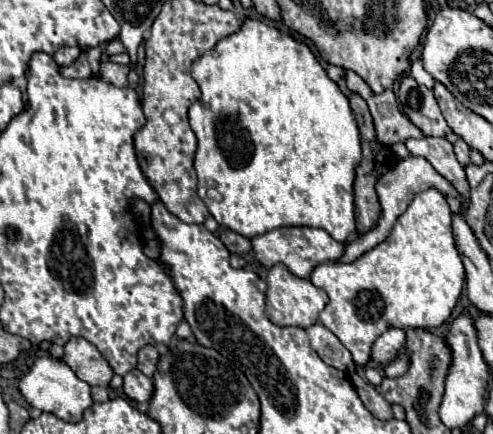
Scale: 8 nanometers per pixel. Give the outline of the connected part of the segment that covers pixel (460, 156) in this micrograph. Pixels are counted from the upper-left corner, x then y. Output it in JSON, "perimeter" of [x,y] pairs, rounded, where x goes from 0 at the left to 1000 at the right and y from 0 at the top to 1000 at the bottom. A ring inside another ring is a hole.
{"perimeter":[[[935,320],[923,329],[923,357],[927,357],[927,371],[931,371],[939,385],[955,376],[955,366],[951,366],[951,334],[947,334],[943,325],[935,325]]]}

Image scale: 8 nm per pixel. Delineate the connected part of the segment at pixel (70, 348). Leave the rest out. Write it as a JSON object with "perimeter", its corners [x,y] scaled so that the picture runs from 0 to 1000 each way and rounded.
{"perimeter":[[[146,776],[130,797],[128,829],[160,873],[176,878],[181,887],[217,892],[229,855],[209,818],[168,776]]]}

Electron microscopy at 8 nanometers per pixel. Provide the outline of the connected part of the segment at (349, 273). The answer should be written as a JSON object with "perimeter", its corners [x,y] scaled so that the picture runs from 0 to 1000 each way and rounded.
{"perimeter":[[[874,431],[838,454],[826,486],[805,505],[797,532],[777,560],[769,560],[716,606],[651,606],[635,620],[631,652],[667,680],[667,698],[659,703],[647,735],[712,809],[720,841],[740,841],[748,832],[757,781],[765,781],[765,772],[781,767],[789,753],[874,758],[899,749],[911,735],[935,680],[931,671],[943,643],[943,620],[931,601],[927,565],[919,551],[915,505],[919,491],[899,445]]]}

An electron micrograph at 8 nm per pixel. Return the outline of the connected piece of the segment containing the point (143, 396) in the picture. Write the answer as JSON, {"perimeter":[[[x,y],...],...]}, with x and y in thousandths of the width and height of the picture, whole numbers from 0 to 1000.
{"perimeter":[[[270,850],[249,864],[249,901],[262,919],[290,929],[290,924],[306,919],[310,878],[302,869],[294,869],[282,850]]]}

